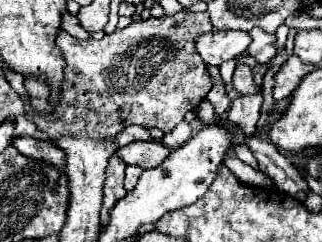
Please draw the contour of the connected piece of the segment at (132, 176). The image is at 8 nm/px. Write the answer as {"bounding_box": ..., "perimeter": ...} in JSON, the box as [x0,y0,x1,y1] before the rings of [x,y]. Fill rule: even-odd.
{"bounding_box":[124,166,144,192],"perimeter":[[[128,166],[126,168],[126,180],[124,180],[124,188],[130,192],[134,186],[136,186],[136,182],[138,182],[138,178],[140,178],[140,174],[142,174],[144,170],[140,170],[140,166]]]}

